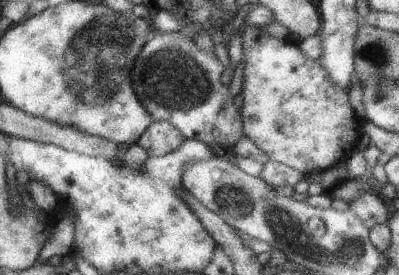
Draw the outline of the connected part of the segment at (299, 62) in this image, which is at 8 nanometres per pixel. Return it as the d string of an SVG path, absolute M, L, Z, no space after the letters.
M257 25L243 26L242 59L244 60L243 81L240 90L242 105L242 134L265 153L269 161L302 172L305 176L321 173L345 161L348 154L357 148L362 133L362 120L349 105L347 92L336 87L328 79L319 59L307 58L298 43L289 42L287 38L275 38L266 35Z

